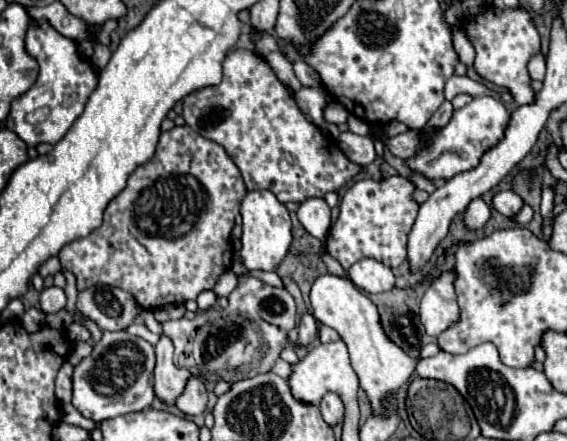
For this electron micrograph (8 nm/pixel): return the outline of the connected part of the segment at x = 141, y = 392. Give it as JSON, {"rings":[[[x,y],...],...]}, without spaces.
{"rings":[[[104,331],[100,343],[94,345],[94,351],[88,359],[74,367],[74,395],[72,405],[88,419],[102,423],[126,413],[142,411],[154,401],[154,347],[134,337],[126,331],[110,333]]]}

